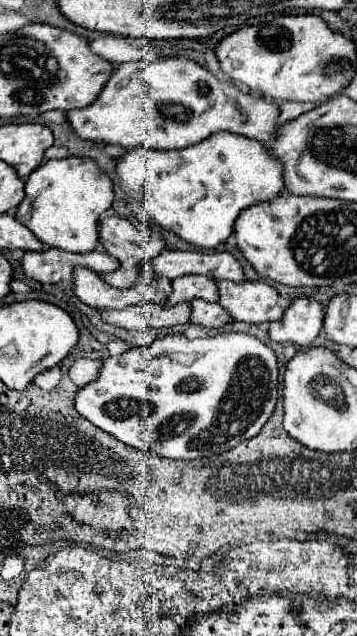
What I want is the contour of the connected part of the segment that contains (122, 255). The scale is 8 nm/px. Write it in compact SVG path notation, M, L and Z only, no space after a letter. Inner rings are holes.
M109 216L109 218L103 218L99 222L99 244L103 246L103 250L113 256L115 260L119 260L119 268L115 272L109 272L109 274L103 274L103 282L111 284L111 286L117 286L117 288L127 288L127 286L133 286L137 280L139 280L139 274L143 276L143 268L149 260L153 260L161 250L165 250L165 240L161 236L159 230L151 228L151 230L141 230L133 224L129 224L127 220L119 218L119 216Z

